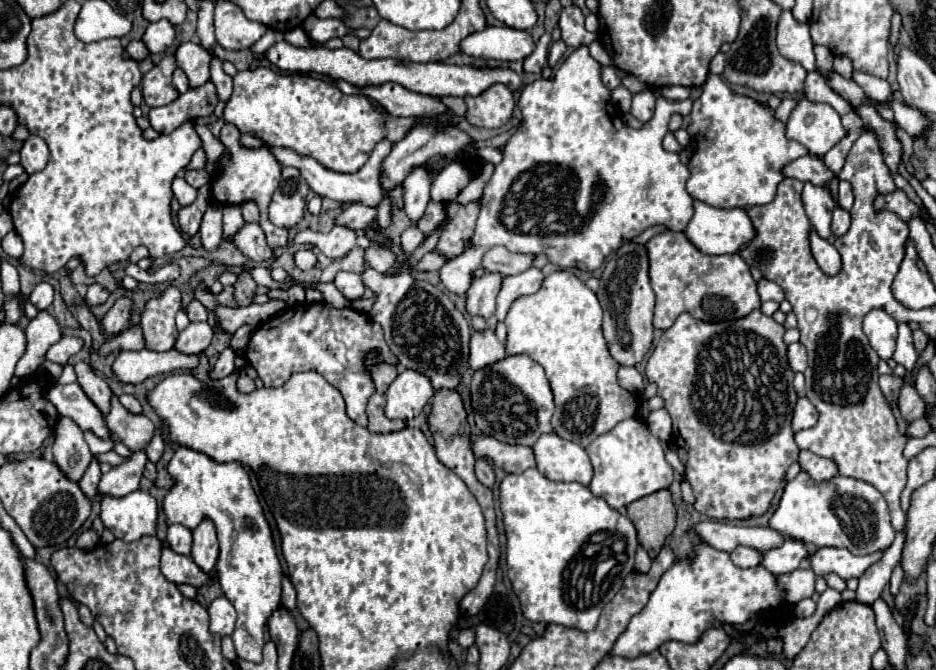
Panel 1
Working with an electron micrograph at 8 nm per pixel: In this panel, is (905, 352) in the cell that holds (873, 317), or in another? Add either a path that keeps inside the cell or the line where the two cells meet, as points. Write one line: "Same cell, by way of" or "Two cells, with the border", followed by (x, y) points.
Two cells, with the border (892, 358), (897, 346), (899, 322)

